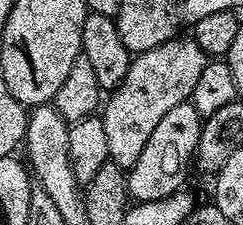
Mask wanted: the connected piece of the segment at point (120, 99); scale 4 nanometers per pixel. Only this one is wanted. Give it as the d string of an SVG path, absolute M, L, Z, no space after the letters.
M176 37L148 51L140 51L130 60L125 77L106 96L101 107L101 118L105 125L105 138L109 141L110 162L130 169L135 166L149 133L157 127L161 117L173 109L173 105L188 102L201 77L201 69L209 57L197 45L193 37Z

